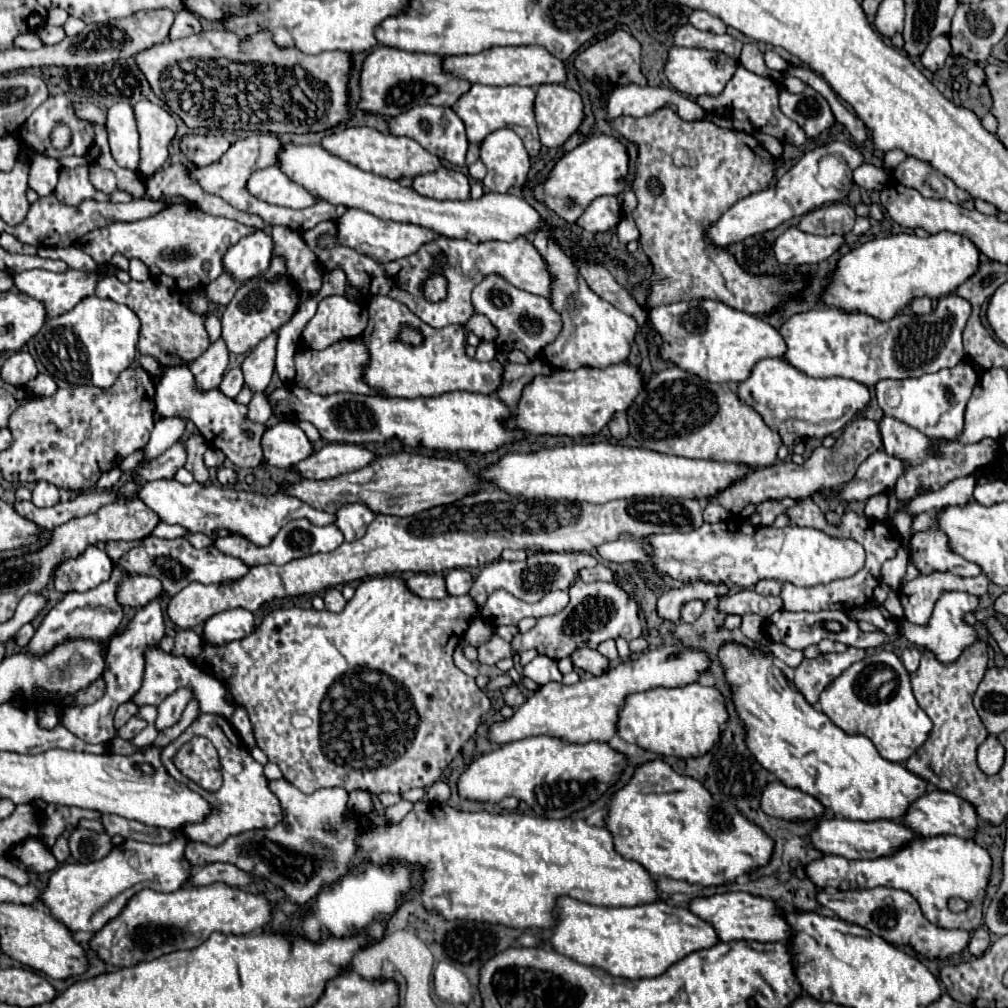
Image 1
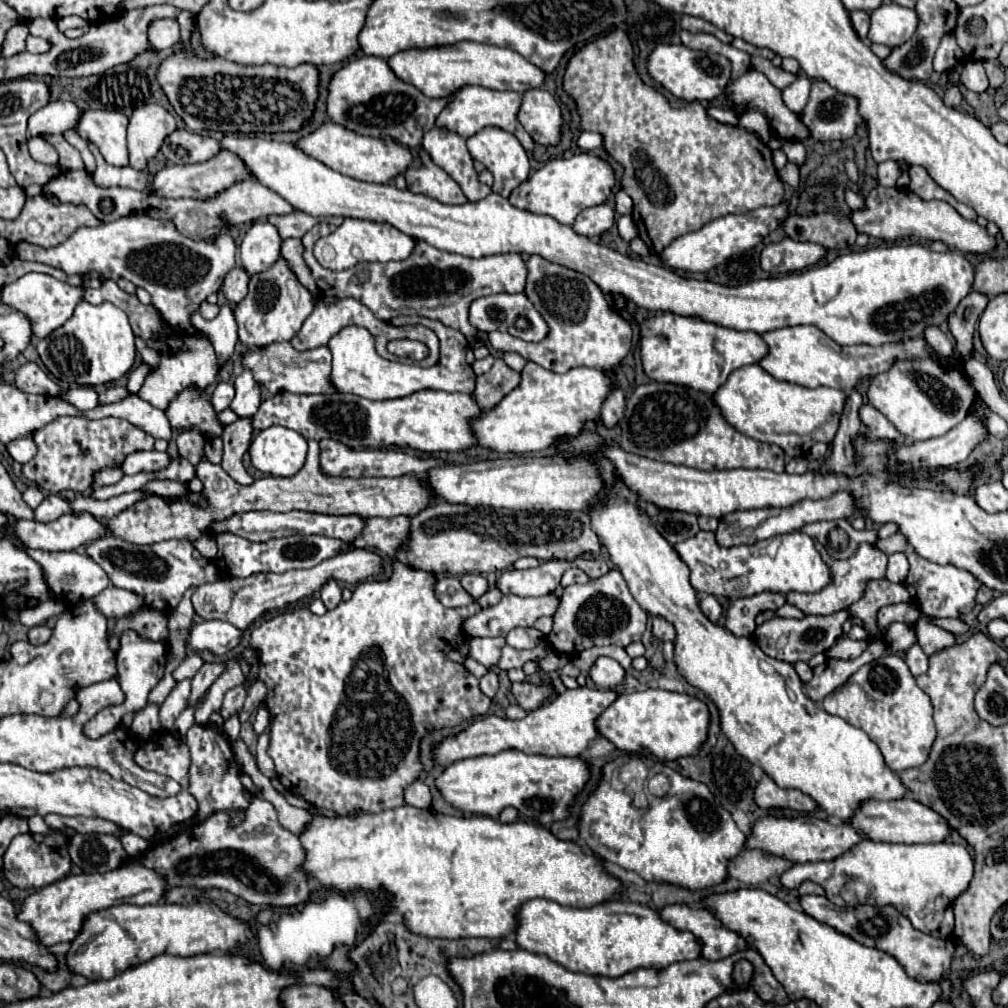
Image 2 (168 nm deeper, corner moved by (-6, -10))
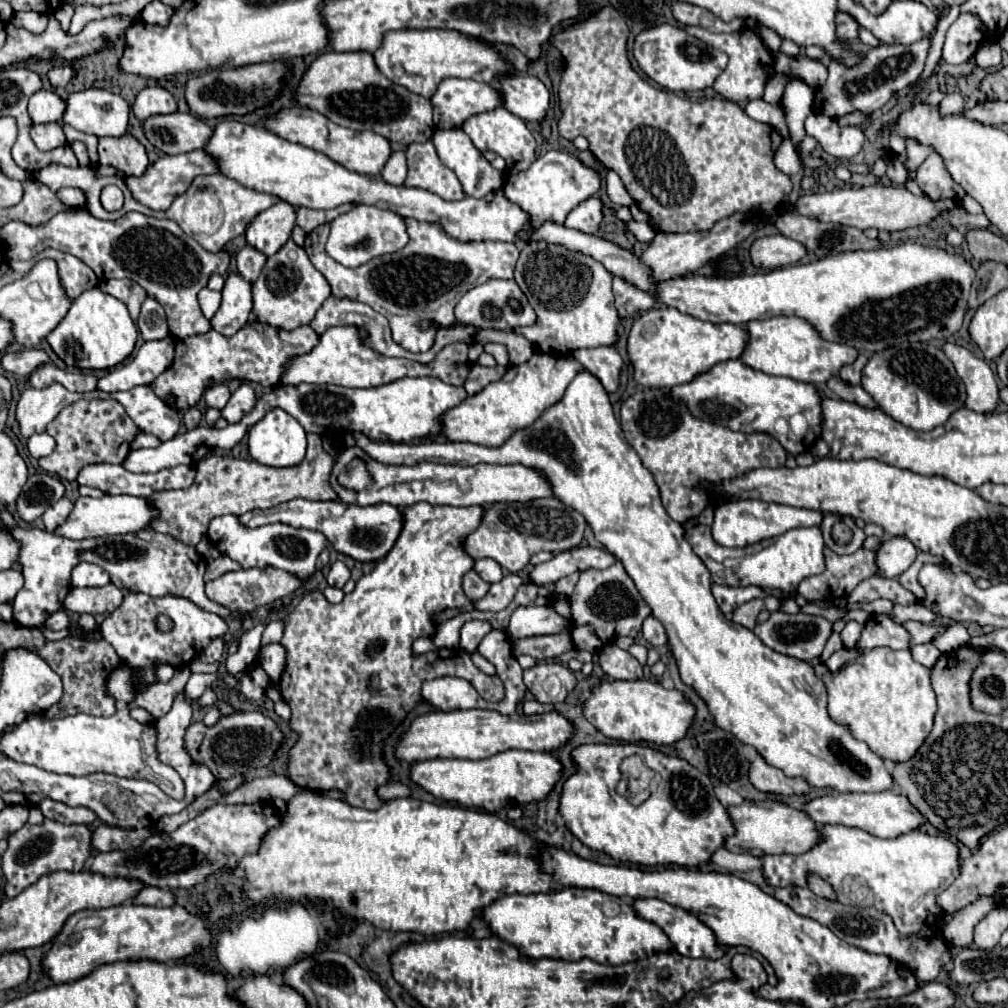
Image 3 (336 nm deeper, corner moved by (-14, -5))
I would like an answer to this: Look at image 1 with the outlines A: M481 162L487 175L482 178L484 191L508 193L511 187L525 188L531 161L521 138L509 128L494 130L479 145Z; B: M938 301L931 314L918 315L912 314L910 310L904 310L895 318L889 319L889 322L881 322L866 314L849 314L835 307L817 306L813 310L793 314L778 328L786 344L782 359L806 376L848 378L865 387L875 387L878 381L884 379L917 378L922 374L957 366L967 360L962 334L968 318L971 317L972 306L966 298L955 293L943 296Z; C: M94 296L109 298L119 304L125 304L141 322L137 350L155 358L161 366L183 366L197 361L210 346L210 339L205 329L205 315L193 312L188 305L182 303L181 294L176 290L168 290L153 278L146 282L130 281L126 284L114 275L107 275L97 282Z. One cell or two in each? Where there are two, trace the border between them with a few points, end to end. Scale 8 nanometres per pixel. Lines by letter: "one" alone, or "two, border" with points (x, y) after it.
A: one
B: one
C: one

